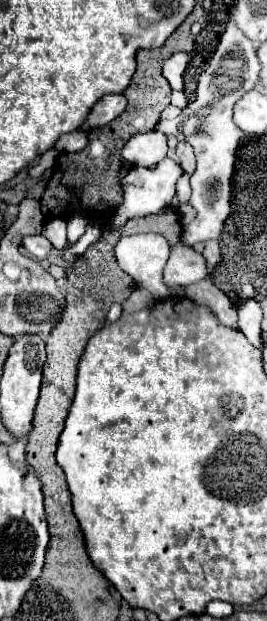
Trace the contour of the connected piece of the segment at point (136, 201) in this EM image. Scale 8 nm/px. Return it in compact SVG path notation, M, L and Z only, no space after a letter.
M164 158L160 160L154 168L132 168L124 178L122 178L122 190L124 190L124 202L122 206L116 210L116 216L112 220L112 224L118 228L122 226L126 220L130 218L138 218L138 216L148 216L154 214L158 210L162 210L164 206L168 206L174 198L176 192L176 182L182 176L182 168L178 162L174 162L172 158Z

